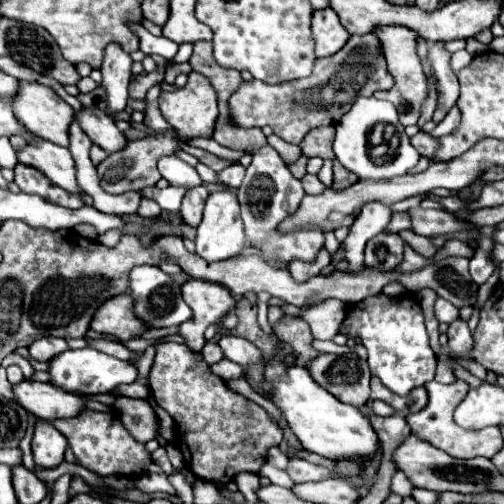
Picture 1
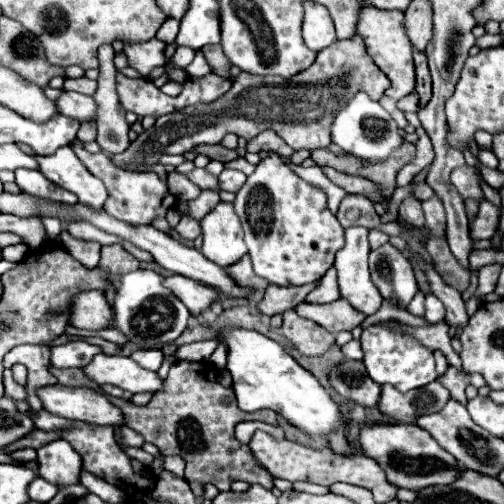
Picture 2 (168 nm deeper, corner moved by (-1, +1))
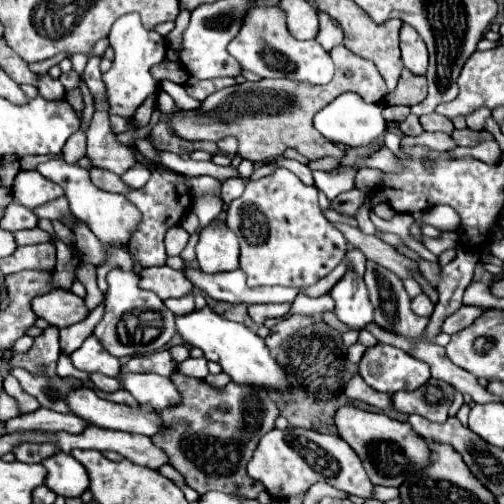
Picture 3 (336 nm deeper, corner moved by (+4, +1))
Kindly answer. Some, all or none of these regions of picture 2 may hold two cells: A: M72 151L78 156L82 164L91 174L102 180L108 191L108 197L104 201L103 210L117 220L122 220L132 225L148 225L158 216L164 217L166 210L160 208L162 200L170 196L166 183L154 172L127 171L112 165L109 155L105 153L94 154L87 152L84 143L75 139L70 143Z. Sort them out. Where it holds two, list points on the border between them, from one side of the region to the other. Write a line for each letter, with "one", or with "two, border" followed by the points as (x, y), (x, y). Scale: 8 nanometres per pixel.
A: one

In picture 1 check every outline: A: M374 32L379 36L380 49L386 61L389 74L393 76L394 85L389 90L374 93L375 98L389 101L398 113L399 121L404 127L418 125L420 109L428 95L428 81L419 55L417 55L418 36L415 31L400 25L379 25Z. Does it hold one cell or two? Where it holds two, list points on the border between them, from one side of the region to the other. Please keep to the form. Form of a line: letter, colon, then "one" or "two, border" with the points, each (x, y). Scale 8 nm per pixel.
A: one

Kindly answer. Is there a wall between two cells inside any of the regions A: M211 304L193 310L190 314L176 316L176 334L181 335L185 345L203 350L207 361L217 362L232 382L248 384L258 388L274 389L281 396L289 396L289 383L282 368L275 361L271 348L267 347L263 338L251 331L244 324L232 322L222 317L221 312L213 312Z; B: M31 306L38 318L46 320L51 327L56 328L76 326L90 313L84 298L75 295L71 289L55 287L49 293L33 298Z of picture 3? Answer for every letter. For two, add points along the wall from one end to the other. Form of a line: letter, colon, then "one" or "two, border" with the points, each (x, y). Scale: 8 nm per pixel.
A: one
B: one

